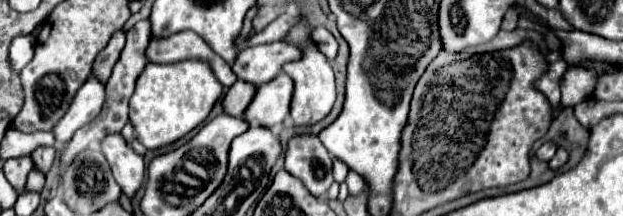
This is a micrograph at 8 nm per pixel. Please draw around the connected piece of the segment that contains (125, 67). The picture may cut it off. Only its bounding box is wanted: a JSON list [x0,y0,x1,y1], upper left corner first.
[61,19,151,169]

